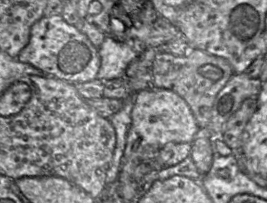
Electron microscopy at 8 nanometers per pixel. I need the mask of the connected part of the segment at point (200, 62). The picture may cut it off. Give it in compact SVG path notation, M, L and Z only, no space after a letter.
M145 48L139 58L136 74L126 78L133 93L142 90L166 89L180 96L190 107L199 128L209 128L212 107L218 92L235 74L230 63L222 57L194 49L187 56L175 56L165 50Z

